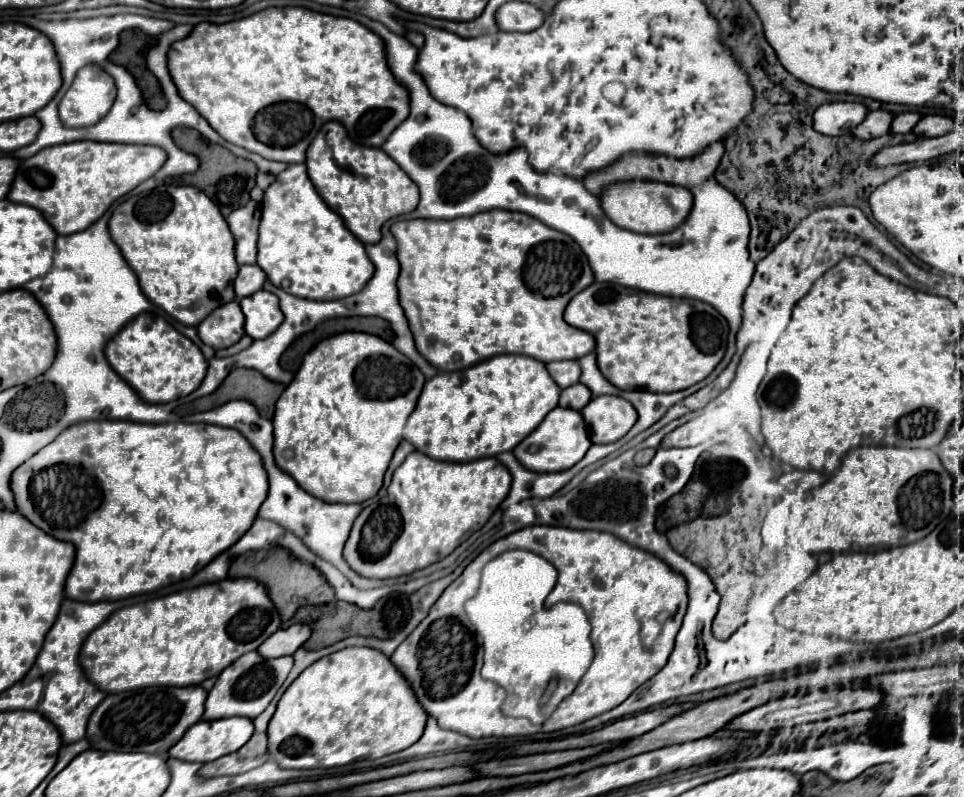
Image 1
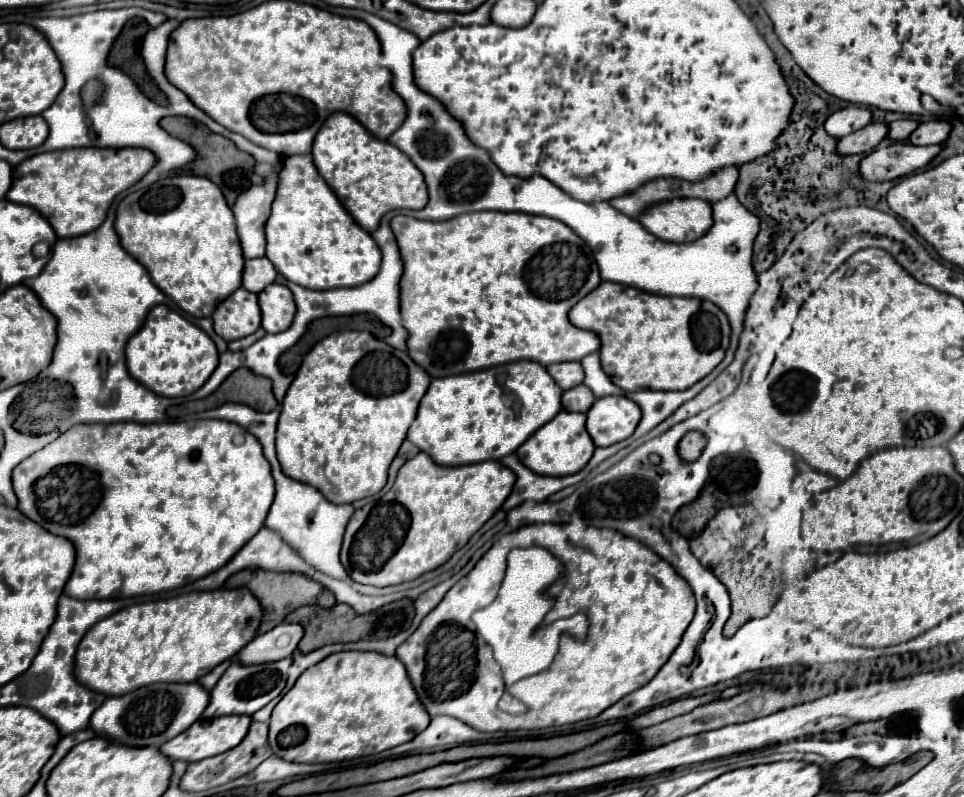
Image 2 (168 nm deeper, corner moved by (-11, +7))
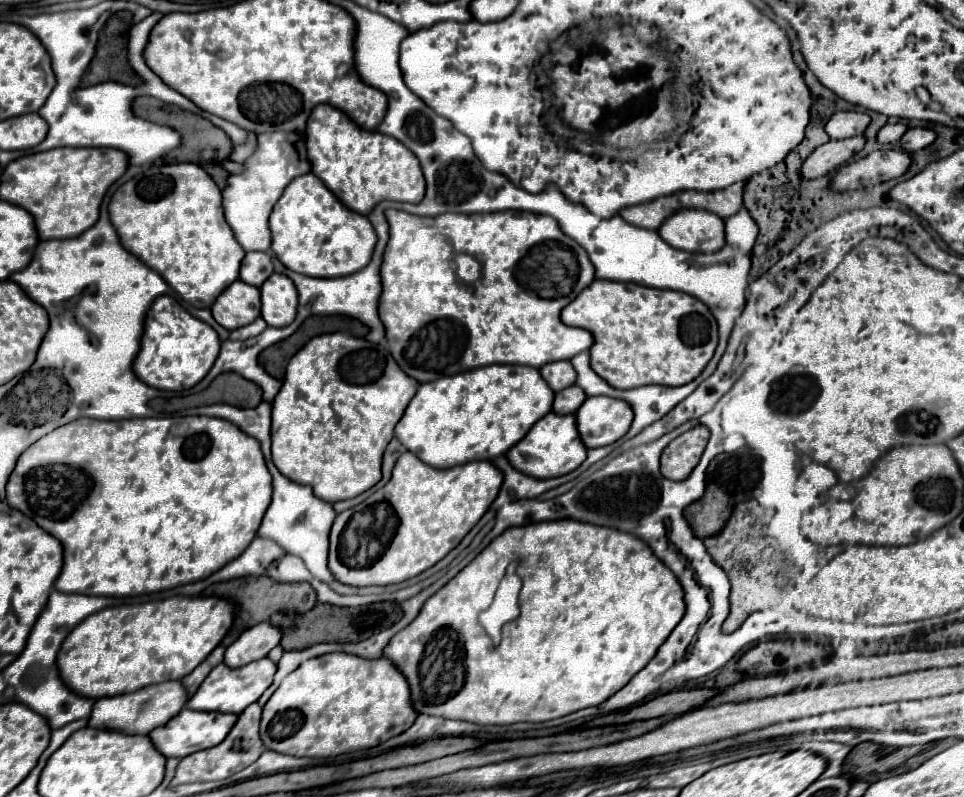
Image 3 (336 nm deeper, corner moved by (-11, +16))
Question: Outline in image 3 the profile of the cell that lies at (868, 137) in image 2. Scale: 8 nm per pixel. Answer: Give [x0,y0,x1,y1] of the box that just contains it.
[800,136,864,180]

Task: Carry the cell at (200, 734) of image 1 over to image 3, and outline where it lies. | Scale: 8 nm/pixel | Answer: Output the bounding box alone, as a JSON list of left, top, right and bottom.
[148,708,238,758]

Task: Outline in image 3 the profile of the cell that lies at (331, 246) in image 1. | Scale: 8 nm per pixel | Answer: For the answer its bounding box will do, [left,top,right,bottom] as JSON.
[270,174,376,274]

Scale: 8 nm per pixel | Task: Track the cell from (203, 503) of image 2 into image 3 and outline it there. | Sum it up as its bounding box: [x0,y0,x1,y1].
[6,416,272,596]

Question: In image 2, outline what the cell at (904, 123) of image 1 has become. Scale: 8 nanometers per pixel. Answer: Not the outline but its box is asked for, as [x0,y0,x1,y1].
[888,119,918,141]

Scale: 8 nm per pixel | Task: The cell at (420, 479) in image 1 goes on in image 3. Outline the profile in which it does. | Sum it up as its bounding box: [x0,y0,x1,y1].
[330,452,502,586]

